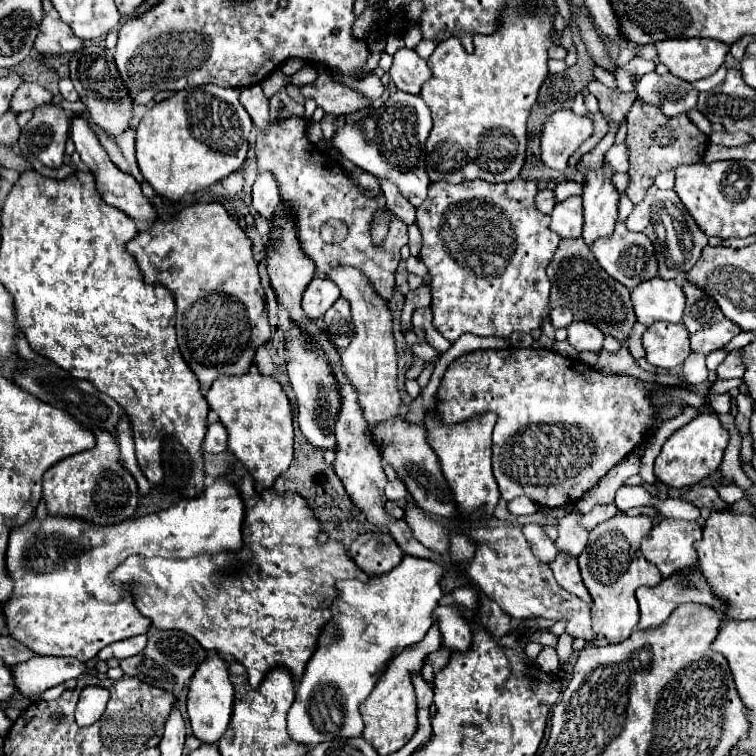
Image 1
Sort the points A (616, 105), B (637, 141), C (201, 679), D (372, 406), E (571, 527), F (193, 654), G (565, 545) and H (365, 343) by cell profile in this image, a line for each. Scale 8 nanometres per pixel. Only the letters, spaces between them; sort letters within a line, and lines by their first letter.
A
B
C
D H
E G
F

